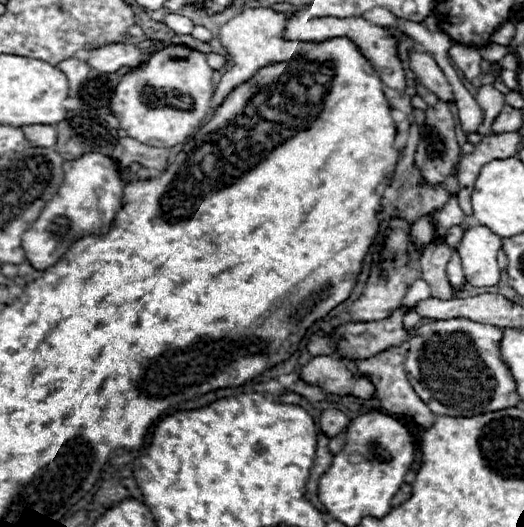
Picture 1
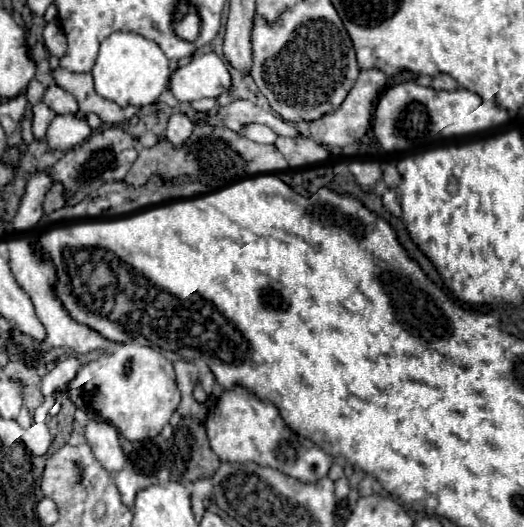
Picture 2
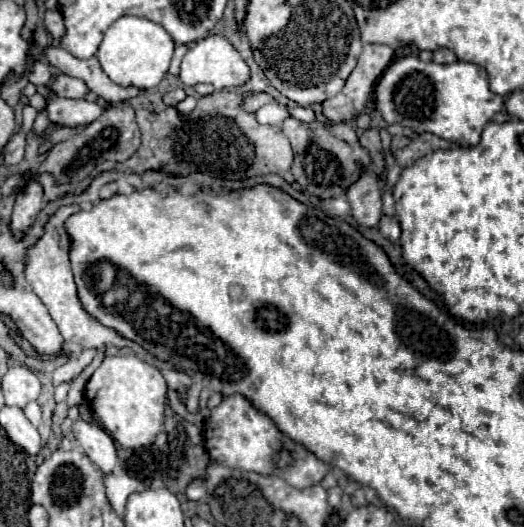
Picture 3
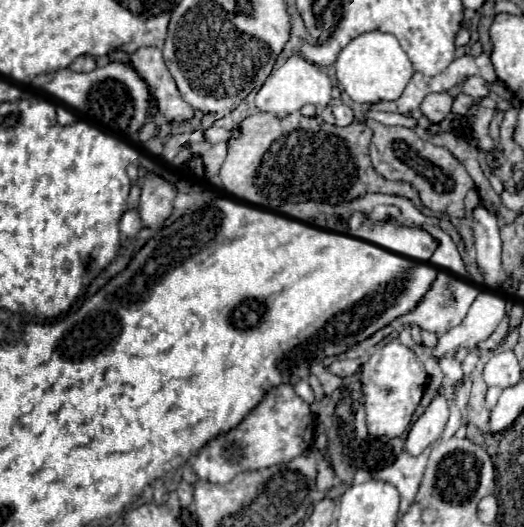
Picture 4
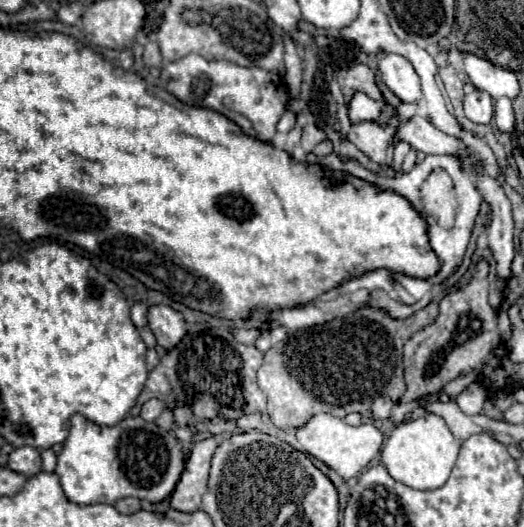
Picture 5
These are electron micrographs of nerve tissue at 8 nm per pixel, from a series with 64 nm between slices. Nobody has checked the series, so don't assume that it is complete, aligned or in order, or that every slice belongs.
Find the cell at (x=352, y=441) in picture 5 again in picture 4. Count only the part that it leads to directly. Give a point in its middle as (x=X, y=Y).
(x=296, y=83)

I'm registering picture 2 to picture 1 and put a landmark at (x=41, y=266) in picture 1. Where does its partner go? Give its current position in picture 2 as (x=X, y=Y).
(x=329, y=460)

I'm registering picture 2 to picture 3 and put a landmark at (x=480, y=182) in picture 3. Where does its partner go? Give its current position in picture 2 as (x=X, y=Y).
(x=482, y=153)

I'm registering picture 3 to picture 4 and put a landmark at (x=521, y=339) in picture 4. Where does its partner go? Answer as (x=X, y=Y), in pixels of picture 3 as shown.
(x=2, y=351)

